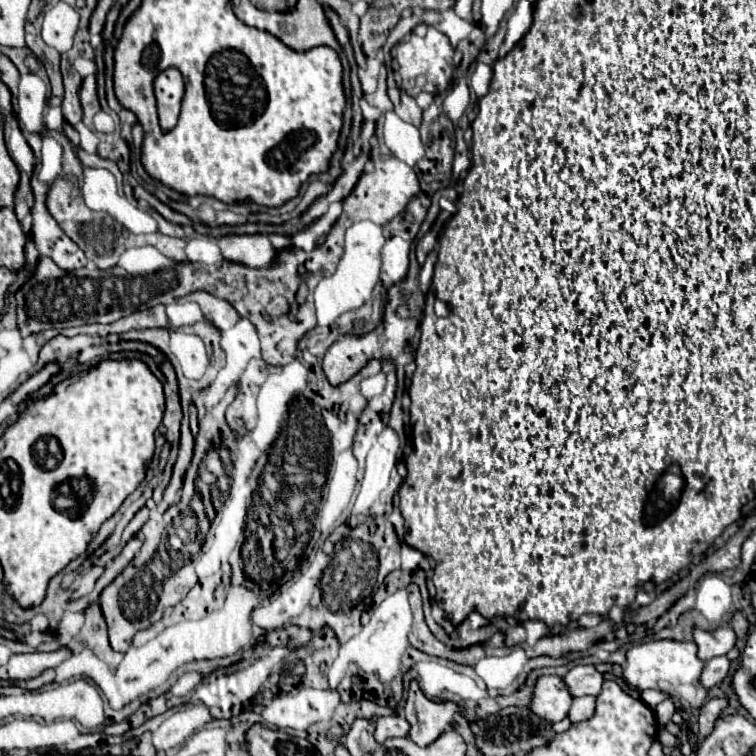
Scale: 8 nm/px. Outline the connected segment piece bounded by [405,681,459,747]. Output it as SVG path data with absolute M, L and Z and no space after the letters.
M413 681L409 687L409 699L405 705L405 719L411 725L409 739L413 739L419 747L427 747L441 733L453 725L453 715L459 711L455 703L435 703L427 699L417 683Z

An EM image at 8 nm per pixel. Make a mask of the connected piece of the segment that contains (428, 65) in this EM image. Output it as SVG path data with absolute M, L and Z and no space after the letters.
M419 24L413 31L416 35L409 35L405 43L397 45L397 61L399 61L399 75L401 75L401 87L411 95L417 97L421 91L441 95L449 89L453 81L453 47L437 27Z

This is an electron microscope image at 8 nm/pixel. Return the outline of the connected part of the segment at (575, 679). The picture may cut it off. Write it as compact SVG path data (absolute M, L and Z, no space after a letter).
M577 665L563 679L575 697L583 697L583 695L595 697L597 693L601 693L603 675L593 665Z

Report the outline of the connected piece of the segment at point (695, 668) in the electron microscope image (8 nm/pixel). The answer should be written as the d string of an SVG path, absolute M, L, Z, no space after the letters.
M649 641L635 645L627 651L627 667L623 671L623 677L629 685L637 689L657 689L661 693L667 693L677 707L685 711L697 711L701 709L703 701L707 699L707 689L701 685L701 671L705 663L697 657L697 645L693 641Z

